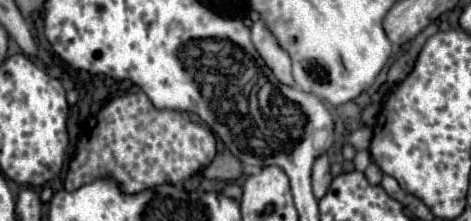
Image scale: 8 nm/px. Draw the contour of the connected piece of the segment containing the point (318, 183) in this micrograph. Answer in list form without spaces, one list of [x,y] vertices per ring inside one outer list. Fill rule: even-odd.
[[[321,155],[317,163],[313,165],[313,195],[319,201],[331,185],[331,173],[329,173],[329,159],[327,155]]]

